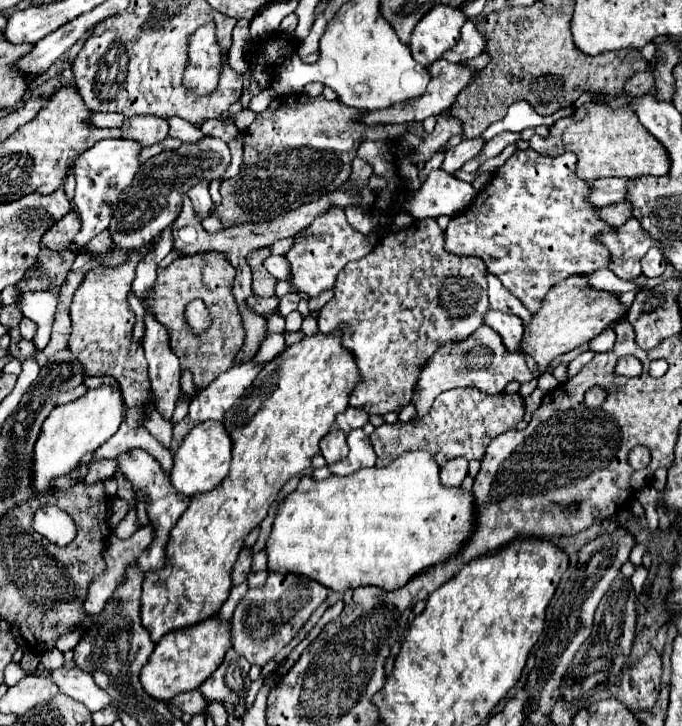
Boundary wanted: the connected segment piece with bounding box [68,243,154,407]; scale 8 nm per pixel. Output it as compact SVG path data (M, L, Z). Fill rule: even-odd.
M154 243L144 245L138 251L130 251L128 259L116 267L100 265L94 271L86 273L82 285L74 293L70 317L72 317L72 337L68 349L76 355L76 359L86 367L88 375L112 375L116 377L126 393L126 405L138 407L148 401L148 367L144 359L144 351L140 345L134 345L132 327L134 327L134 311L128 305L128 293L132 289L136 265L146 257Z

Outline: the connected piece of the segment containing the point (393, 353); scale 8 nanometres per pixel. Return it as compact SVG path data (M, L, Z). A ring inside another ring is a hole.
M430 217L430 219L418 219L414 225L410 225L408 229L404 231L398 231L398 233L390 233L380 245L378 249L370 251L366 257L358 259L358 261L350 261L338 275L338 281L336 281L336 291L334 291L334 297L322 307L320 311L320 317L318 317L318 329L322 333L330 333L334 329L342 329L342 343L346 349L350 349L356 357L356 363L362 371L362 383L354 389L354 395L350 395L350 407L358 407L358 409L364 409L368 415L386 415L390 411L394 413L400 413L406 405L412 403L414 399L414 393L416 393L416 385L418 385L418 379L420 379L420 373L422 369L426 367L426 363L430 361L430 357L446 343L456 343L456 341L464 341L468 339L478 327L484 325L484 315L486 311L490 311L490 303L488 303L488 281L486 281L486 275L488 275L488 269L486 265L482 263L482 259L476 259L476 257L464 257L464 255L452 255L444 249L444 231L438 227L436 219Z

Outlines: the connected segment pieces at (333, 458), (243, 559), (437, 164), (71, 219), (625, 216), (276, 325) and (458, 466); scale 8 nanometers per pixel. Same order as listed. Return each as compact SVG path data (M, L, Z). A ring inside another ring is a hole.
M330 431L326 439L322 439L322 451L328 465L334 465L342 459L346 459L348 453L348 443L346 443L346 433L344 431Z
M242 549L240 555L238 555L238 561L234 563L234 569L232 569L232 583L234 585L240 585L240 583L244 583L248 579L250 565L252 565L250 551L248 549Z
M444 152L438 153L425 163L424 168L419 171L419 180L421 184L424 183L427 178L427 174L431 171L431 169L440 169L444 161L444 154Z
M68 213L58 223L54 223L54 227L50 227L50 231L44 235L42 243L50 251L66 251L66 247L74 241L74 235L78 231L80 231L80 219L76 217L76 213Z
M630 203L608 205L608 207L602 207L602 209L600 209L600 215L602 215L608 223L620 227L620 225L624 225L628 219L632 219L632 205L630 205Z
M276 311L274 315L268 317L268 323L266 323L266 335L274 335L274 333L284 333L285 318L280 315L280 311Z
M452 459L450 463L446 463L446 467L440 469L440 483L442 487L458 487L464 477L468 475L468 463L466 459Z

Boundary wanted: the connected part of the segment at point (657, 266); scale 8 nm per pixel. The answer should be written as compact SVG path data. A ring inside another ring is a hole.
M642 259L642 273L646 277L658 277L666 269L666 259Z

